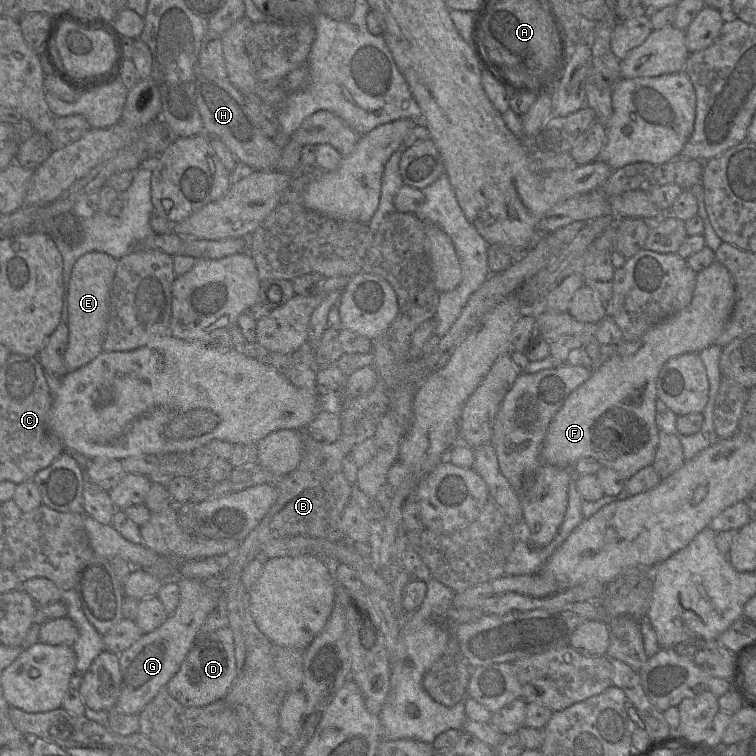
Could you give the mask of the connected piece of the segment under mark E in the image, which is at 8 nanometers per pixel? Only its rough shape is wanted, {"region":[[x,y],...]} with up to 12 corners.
{"region":[[99,251],[74,265],[68,371],[103,351],[117,260]]}

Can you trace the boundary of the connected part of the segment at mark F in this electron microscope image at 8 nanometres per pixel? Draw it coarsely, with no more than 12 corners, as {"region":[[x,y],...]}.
{"region":[[714,261],[688,306],[623,341],[569,394],[542,460],[593,458],[625,479],[652,465],[656,385],[715,344],[733,278]]}

